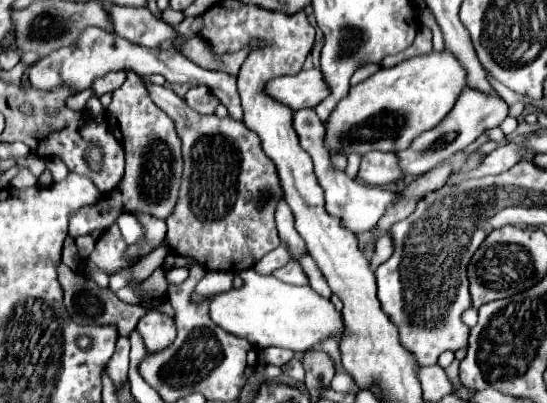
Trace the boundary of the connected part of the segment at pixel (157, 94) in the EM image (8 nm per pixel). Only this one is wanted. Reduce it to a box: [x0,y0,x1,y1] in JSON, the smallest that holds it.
[148,83,282,271]

